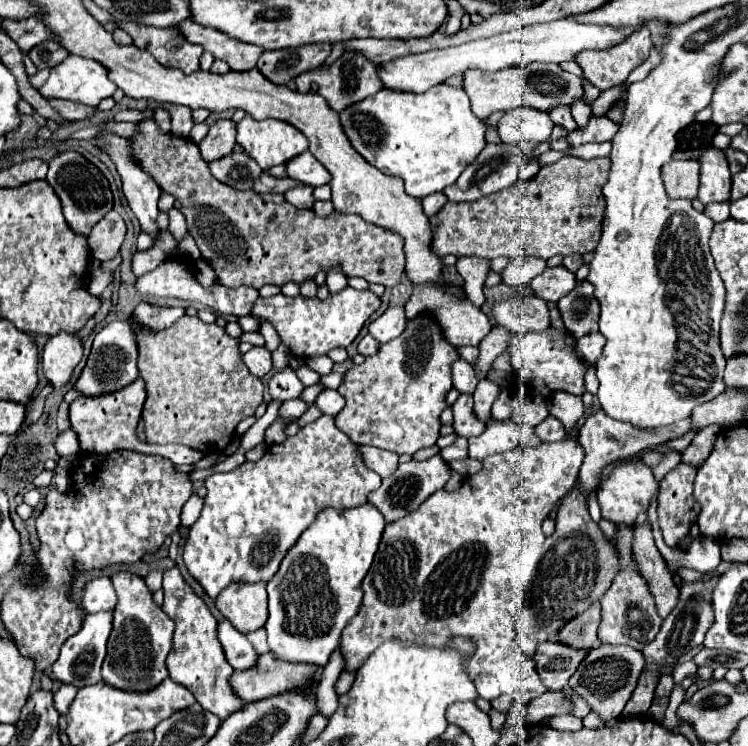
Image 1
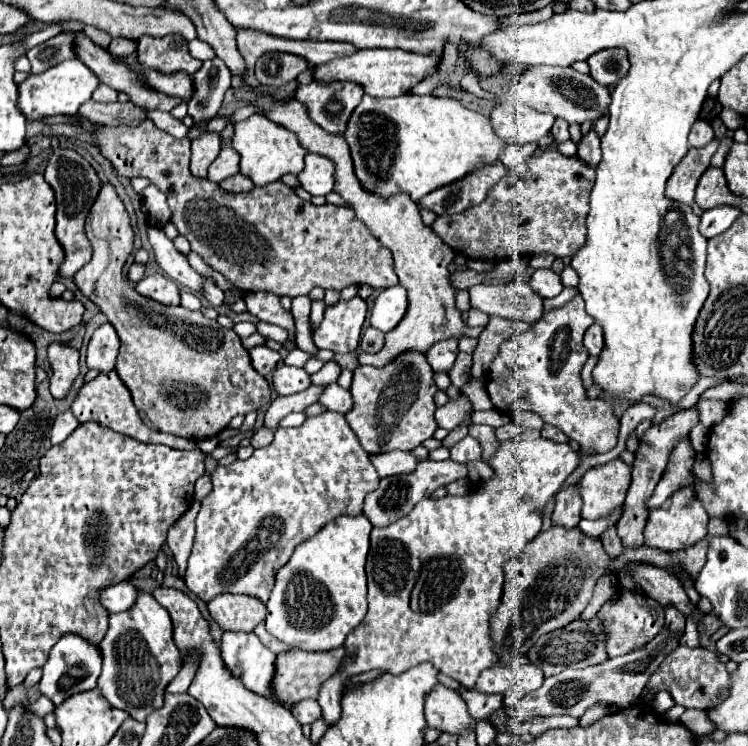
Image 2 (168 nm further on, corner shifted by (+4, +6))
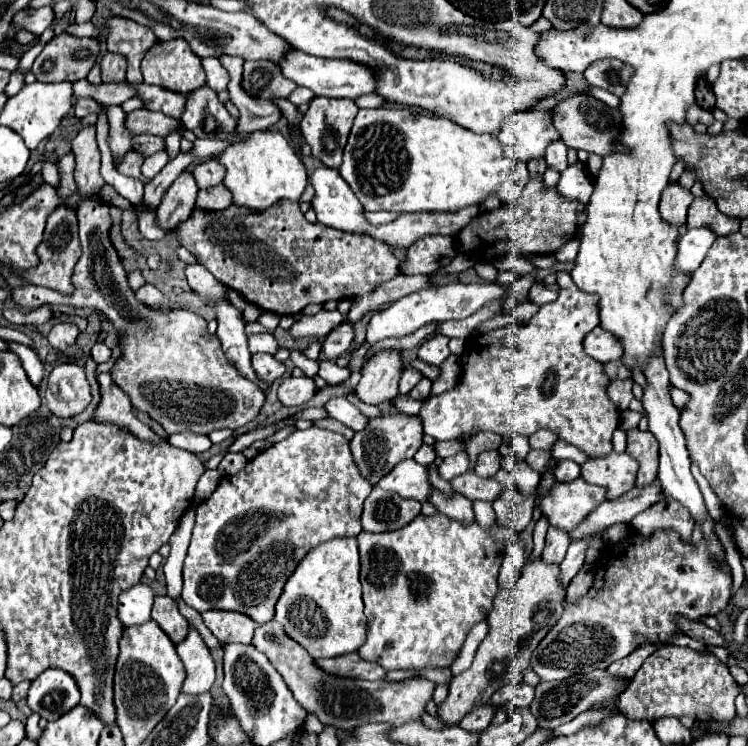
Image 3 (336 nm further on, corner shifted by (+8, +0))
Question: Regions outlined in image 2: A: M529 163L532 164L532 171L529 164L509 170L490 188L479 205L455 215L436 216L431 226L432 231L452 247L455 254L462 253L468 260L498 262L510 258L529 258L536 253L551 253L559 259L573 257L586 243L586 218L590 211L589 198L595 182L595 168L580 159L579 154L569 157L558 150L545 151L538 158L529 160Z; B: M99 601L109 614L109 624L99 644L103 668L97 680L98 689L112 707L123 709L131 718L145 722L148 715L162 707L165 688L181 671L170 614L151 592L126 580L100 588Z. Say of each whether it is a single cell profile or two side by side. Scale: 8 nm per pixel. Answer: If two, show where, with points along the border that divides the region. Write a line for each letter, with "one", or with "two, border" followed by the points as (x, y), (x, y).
A: one
B: two, border (137, 588), (135, 601), (129, 607), (125, 610), (109, 614)

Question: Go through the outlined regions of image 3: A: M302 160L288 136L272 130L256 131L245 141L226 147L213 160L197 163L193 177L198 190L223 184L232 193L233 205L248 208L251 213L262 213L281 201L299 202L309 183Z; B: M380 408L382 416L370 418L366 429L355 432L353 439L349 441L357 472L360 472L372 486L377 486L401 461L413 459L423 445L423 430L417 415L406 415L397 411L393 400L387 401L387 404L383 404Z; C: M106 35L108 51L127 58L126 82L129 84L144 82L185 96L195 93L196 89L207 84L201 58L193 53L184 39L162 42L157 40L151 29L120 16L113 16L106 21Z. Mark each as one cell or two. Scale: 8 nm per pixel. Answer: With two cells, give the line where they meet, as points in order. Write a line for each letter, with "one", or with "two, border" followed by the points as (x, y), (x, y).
A: two, border (216, 157), (224, 167), (223, 183)
B: one
C: two, border (157, 41), (143, 55), (140, 61), (143, 81)

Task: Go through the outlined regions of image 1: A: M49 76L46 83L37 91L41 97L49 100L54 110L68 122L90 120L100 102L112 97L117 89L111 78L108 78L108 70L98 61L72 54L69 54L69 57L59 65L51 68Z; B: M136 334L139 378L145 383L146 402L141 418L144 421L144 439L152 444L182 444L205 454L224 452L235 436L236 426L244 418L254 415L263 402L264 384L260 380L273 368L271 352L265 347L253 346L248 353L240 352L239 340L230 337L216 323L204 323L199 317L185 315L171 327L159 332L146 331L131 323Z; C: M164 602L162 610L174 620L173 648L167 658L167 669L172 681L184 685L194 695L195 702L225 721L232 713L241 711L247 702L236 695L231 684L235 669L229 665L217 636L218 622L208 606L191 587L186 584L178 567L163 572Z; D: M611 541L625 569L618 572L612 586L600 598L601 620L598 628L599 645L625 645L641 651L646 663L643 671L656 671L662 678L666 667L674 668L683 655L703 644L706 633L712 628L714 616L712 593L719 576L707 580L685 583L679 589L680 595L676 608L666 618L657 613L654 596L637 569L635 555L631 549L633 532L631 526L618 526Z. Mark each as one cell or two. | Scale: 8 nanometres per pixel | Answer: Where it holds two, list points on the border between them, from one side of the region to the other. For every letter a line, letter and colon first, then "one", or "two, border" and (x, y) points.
A: two, border (49, 100), (62, 98), (96, 107)
B: two, border (243, 354), (242, 359), (245, 366), (253, 375), (260, 378)
C: one
D: two, border (663, 618), (659, 631), (641, 651)

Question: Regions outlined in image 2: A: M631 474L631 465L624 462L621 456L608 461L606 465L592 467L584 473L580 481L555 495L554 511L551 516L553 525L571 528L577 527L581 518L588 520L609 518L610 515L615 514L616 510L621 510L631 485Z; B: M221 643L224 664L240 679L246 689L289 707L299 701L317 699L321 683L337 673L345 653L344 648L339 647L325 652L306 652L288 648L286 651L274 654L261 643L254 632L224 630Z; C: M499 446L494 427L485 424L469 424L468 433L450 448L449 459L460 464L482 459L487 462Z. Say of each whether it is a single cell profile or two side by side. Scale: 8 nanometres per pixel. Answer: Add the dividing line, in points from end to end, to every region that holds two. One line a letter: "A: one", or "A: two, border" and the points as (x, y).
A: two, border (580, 481), (582, 499), (581, 517)
B: two, border (276, 654), (270, 680), (270, 695), (272, 698)
C: two, border (467, 435), (474, 436), (479, 441), (482, 447), (482, 458)

